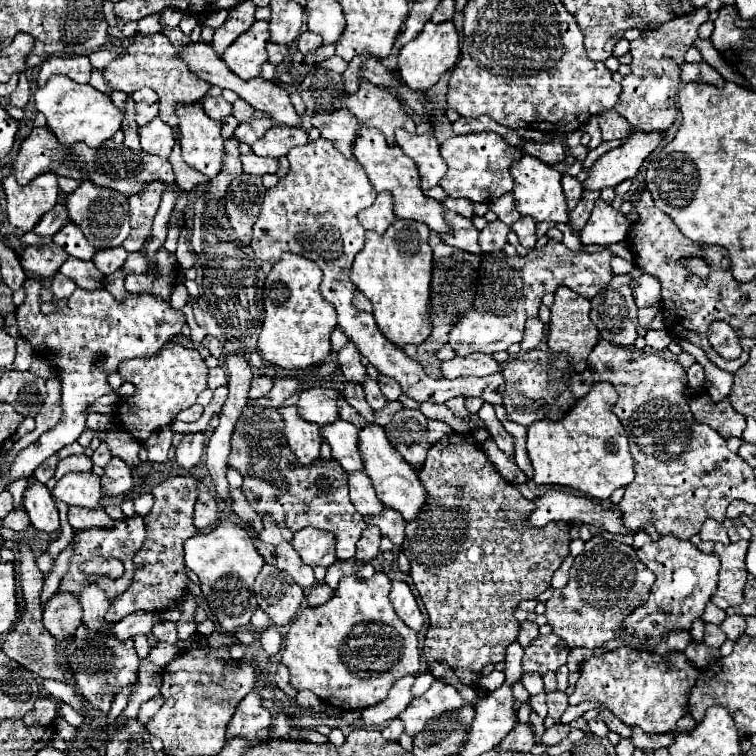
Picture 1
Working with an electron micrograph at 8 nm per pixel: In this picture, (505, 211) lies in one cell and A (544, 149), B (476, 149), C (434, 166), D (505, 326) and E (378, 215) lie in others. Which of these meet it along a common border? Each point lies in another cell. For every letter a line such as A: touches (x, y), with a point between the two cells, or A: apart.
A: apart
B: touches (499, 196)
C: apart
D: apart
E: apart

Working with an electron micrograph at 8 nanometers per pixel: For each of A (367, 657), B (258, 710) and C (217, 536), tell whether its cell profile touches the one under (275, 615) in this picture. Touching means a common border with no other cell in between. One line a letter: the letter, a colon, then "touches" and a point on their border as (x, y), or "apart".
A: touches (295, 616)
B: apart
C: touches (253, 584)

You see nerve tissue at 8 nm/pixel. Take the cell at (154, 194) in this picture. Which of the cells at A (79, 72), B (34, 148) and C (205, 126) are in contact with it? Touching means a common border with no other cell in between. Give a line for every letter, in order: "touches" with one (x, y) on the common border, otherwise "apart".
A: apart
B: touches (151, 181)
C: apart

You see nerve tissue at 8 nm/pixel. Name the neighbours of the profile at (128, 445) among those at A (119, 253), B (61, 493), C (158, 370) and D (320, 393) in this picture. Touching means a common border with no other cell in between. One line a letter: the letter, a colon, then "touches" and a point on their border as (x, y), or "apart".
A: apart
B: apart
C: touches (130, 435)
D: apart

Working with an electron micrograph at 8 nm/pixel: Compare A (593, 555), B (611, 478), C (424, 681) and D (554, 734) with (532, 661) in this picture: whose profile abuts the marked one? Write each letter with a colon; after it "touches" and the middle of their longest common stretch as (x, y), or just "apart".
A: touches (562, 640)
B: apart
C: apart
D: apart

